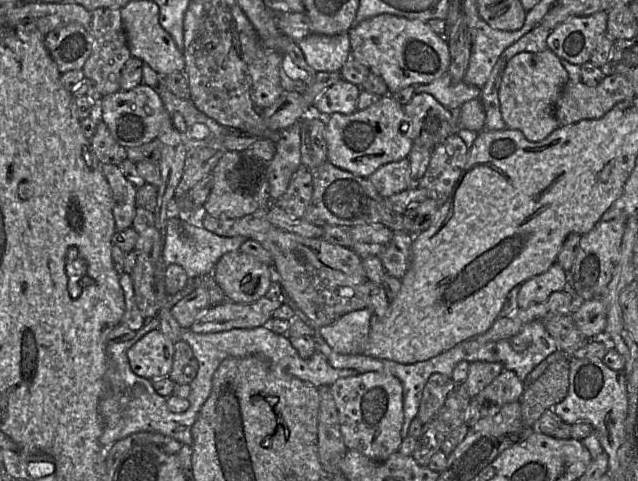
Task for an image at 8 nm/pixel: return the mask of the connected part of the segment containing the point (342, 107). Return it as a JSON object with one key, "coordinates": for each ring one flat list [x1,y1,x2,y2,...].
{"coordinates":[[343,78,323,92,314,102,315,113,327,117,334,113,352,114,362,89]]}

